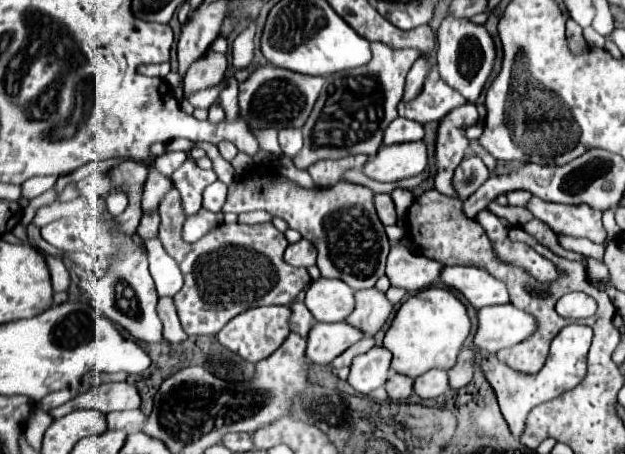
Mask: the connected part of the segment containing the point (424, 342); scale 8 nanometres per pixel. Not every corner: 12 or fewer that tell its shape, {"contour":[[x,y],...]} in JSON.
{"contour":[[421,289],[385,333],[397,373],[451,369],[471,329],[465,305]]}

